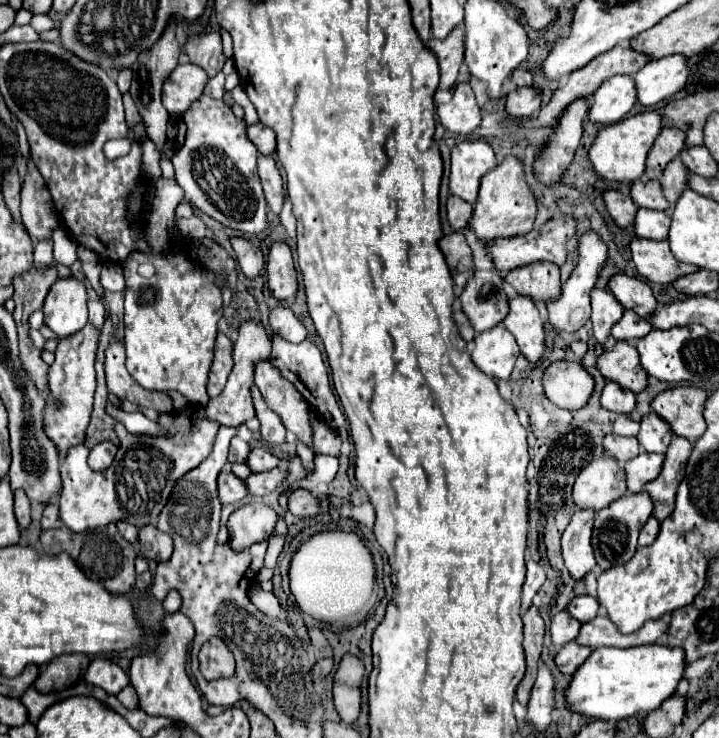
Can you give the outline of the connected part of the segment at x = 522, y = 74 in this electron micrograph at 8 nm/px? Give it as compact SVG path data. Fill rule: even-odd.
M517 67L511 79L513 79L513 83L515 83L517 87L531 85L531 83L533 83L533 71L529 71L529 69L525 69L525 67Z

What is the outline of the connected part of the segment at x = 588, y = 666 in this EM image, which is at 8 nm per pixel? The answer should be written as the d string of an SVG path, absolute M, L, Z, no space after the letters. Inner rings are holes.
M659 643L631 649L599 647L573 675L573 681L567 687L567 705L577 713L609 721L621 721L637 713L651 713L675 693L685 675L685 667L687 661L681 647L671 649Z

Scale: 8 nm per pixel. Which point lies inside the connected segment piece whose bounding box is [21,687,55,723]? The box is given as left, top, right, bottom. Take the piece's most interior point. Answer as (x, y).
(36, 703)

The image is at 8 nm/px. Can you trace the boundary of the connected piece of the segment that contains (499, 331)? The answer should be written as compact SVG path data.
M503 325L475 335L475 349L471 353L473 363L489 377L509 379L519 355L517 341Z

